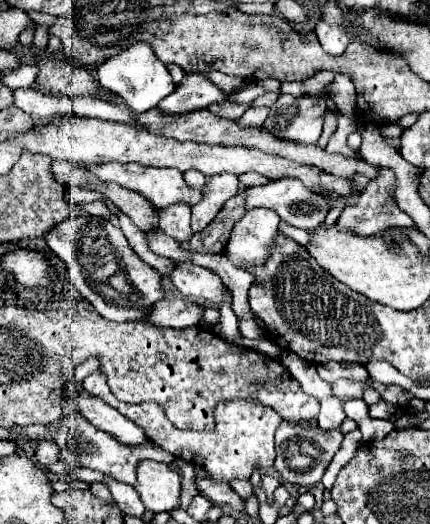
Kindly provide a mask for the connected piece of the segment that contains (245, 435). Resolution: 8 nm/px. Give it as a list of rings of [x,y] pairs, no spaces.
[[[101,372],[89,374],[83,380],[83,388],[91,396],[103,398],[113,408],[117,408],[123,416],[127,416],[129,420],[139,424],[147,432],[151,442],[155,442],[163,450],[167,450],[173,456],[179,456],[191,464],[203,466],[209,472],[211,480],[217,484],[231,484],[233,480],[249,480],[249,476],[255,468],[269,470],[273,466],[273,460],[275,460],[273,434],[283,420],[275,410],[261,406],[253,400],[229,400],[229,402],[217,404],[217,408],[215,408],[217,426],[213,432],[185,432],[185,430],[173,428],[173,424],[169,424],[169,420],[165,418],[163,408],[157,408],[157,404],[153,404],[153,402],[127,404],[127,402],[117,400],[111,394],[111,390],[105,382],[105,376],[101,376]]]

